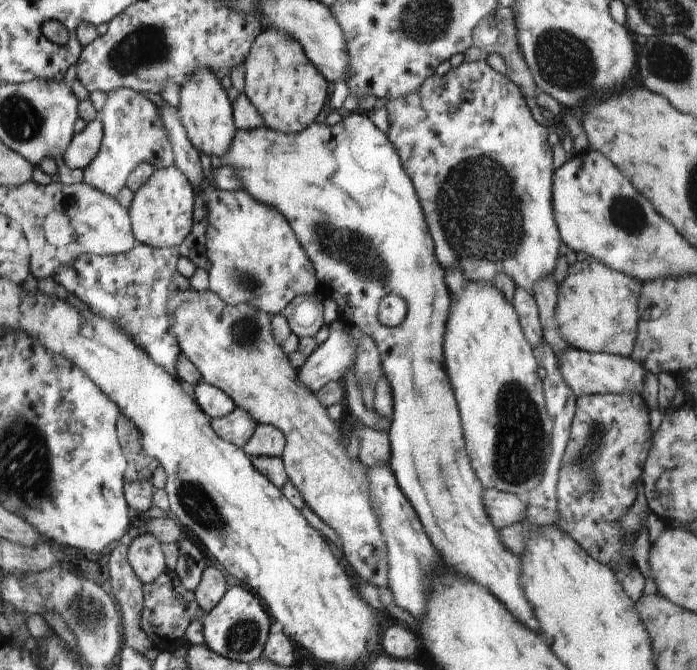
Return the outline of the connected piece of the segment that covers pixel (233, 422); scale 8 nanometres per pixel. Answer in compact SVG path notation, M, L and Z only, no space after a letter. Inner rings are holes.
M236 407L234 412L221 418L209 420L210 426L222 440L243 448L254 434L258 422L254 421L248 412Z

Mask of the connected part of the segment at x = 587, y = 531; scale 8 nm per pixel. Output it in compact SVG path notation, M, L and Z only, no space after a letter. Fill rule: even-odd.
M590 394L580 396L576 400L576 412L572 420L570 440L562 456L560 464L560 480L558 480L558 524L557 528L566 532L574 542L580 544L587 554L596 558L601 564L610 566L622 584L624 592L630 600L638 602L643 596L646 585L638 568L624 566L620 548L622 548L622 530L620 530L620 518L626 514L626 510L635 505L638 490L637 483L642 480L644 464L648 460L648 452L652 446L654 431L650 426L649 406L639 394Z

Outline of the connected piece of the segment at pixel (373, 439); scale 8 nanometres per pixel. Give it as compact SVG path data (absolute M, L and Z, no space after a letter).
M366 426L358 428L360 438L359 460L367 468L389 464L390 462L390 440L386 431L370 429Z

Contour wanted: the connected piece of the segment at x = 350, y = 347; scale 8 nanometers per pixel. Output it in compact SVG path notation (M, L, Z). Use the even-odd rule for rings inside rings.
M334 320L329 325L330 336L320 344L314 354L298 368L298 380L316 393L328 382L343 381L346 370L354 366L358 350L353 338L345 332L345 326L340 320Z

